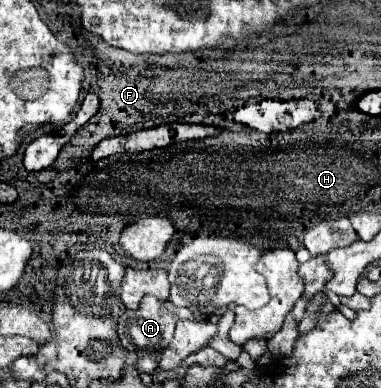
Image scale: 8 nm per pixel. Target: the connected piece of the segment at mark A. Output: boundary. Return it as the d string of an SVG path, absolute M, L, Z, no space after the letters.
M145 296L139 304L139 310L125 311L118 320L117 333L121 344L131 350L131 352L137 352L139 356L139 350L143 354L143 360L153 360L153 364L157 364L157 360L161 358L161 352L163 348L167 348L167 344L171 342L171 336L173 336L173 330L175 330L175 324L179 320L203 320L201 314L193 314L191 310L187 308L177 308L175 304L171 304L169 300L162 302L157 300L155 296Z

